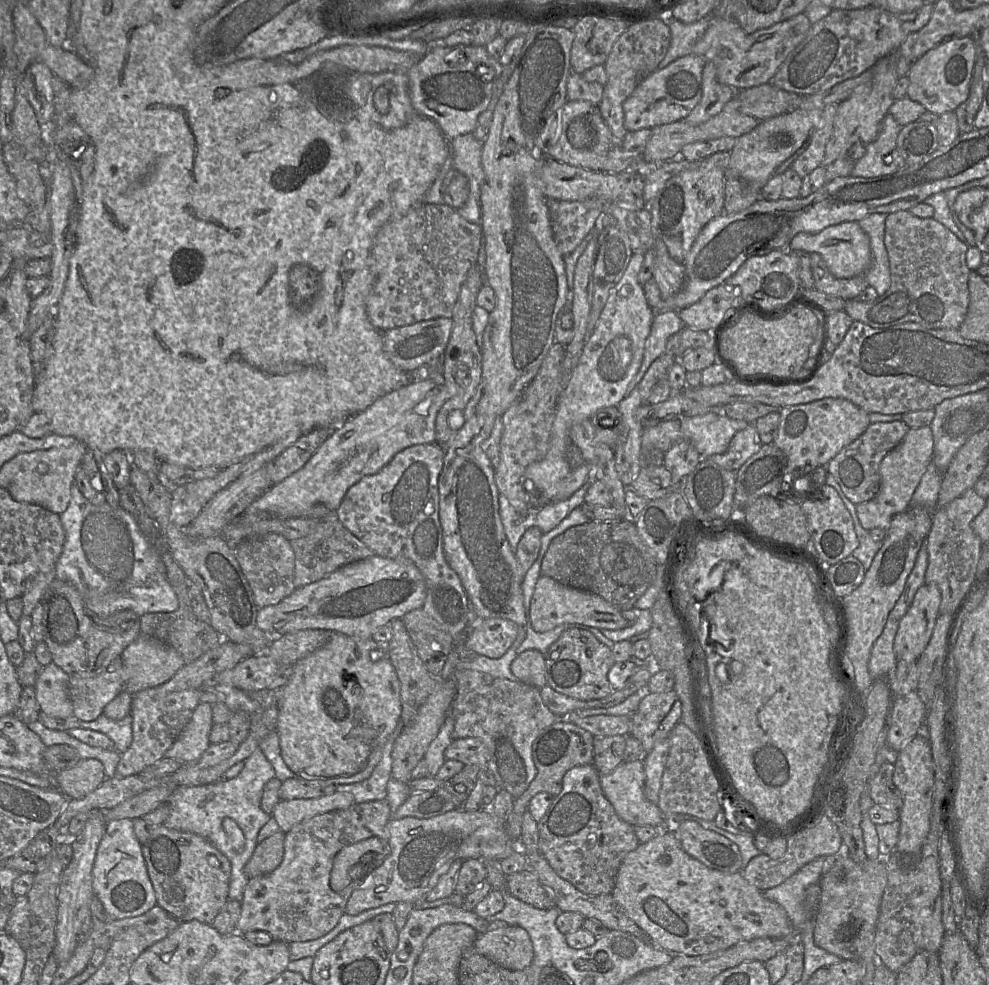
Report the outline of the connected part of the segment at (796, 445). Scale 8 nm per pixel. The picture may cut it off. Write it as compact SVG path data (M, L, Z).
M824 398L806 404L785 407L779 410L780 420L773 444L782 450L788 459L784 470L783 481L791 484L793 475L795 481L818 466L826 466L844 447L861 436L871 424L869 413L849 400L843 398Z

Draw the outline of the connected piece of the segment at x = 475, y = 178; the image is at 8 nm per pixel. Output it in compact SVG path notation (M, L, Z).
M472 133L448 141L451 147L452 165L468 178L474 200L477 202L477 213L481 216L481 191L485 179L482 166L484 143L477 140Z

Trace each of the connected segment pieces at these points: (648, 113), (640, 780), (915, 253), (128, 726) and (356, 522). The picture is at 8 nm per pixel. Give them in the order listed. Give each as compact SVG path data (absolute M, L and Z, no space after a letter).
M685 55L663 69L656 69L643 79L623 103L626 130L652 129L684 119L702 97L702 71L705 62L698 55Z
M644 761L622 762L618 767L607 775L600 777L601 789L607 800L613 806L617 815L632 826L653 826L667 828L667 819L658 805L646 799L644 794L645 771Z
M909 210L887 215L884 244L890 265L890 287L883 295L870 302L846 300L844 310L853 321L861 321L874 328L889 328L905 322L915 322L931 329L959 329L966 318L970 302L968 282L972 269L967 263L968 244L933 217L920 218Z
M101 714L93 721L79 721L79 727L102 732L113 741L114 749L119 753L125 752L133 740L131 714L118 721Z
M436 443L413 445L398 452L378 473L367 475L352 485L343 497L334 516L374 554L385 558L399 556L410 559L421 572L426 584L422 610L448 633L456 649L461 649L461 660L479 655L465 647L469 634L468 597L457 573L449 566L443 551L443 533L439 519L438 479L443 468L445 449Z

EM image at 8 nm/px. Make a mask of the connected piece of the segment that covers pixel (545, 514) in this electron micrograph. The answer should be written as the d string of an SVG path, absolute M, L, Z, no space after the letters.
M589 483L584 484L571 497L558 502L550 502L543 506L534 506L533 512L528 515L530 523L537 526L543 534L554 529L571 511L584 503L584 497Z

